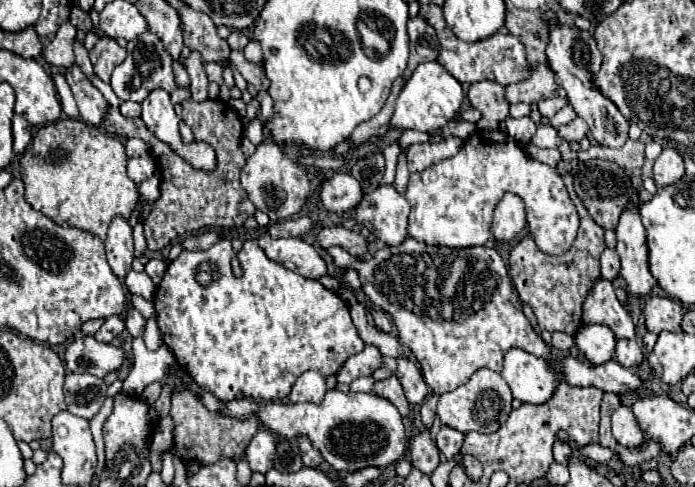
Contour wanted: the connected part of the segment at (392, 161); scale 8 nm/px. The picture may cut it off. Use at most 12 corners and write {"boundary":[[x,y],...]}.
{"boundary":[[397,142],[383,150],[385,171],[381,185],[391,185],[395,179],[400,153]]}

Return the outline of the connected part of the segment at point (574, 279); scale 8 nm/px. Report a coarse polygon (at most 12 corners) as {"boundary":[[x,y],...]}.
{"boundary":[[562,178],[581,219],[563,255],[525,235],[509,277],[539,329],[573,337],[601,277],[603,229]]}

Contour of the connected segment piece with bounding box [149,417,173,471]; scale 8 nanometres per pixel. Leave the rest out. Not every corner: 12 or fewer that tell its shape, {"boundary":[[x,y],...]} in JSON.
{"boundary":[[171,417],[159,421],[153,431],[151,467],[161,471],[161,453],[173,443]]}

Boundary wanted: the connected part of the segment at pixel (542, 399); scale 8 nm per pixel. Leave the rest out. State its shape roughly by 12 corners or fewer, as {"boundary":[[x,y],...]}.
{"boundary":[[523,349],[501,375],[515,399],[547,403],[563,381],[549,361]]}

